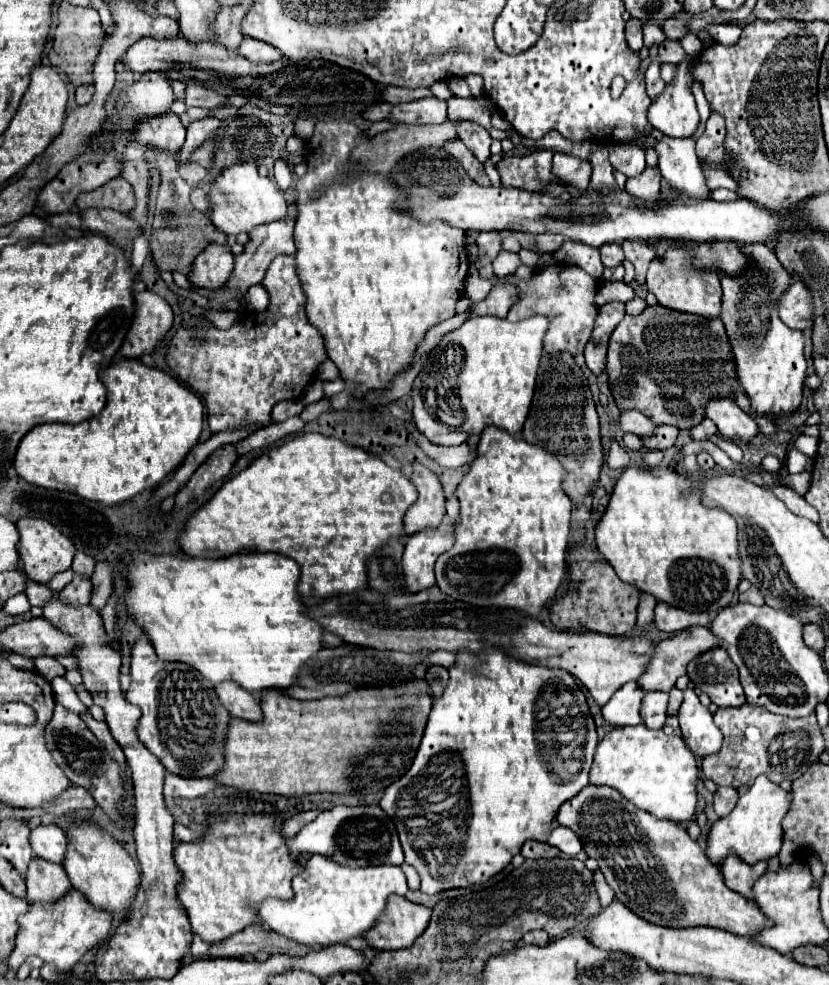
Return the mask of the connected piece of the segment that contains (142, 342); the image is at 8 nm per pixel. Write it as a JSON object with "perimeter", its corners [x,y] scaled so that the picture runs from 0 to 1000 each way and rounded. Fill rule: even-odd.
{"perimeter":[[[164,296],[164,321],[145,351],[150,363],[169,363],[174,357],[183,357],[191,345],[207,333],[207,313],[186,296]]]}

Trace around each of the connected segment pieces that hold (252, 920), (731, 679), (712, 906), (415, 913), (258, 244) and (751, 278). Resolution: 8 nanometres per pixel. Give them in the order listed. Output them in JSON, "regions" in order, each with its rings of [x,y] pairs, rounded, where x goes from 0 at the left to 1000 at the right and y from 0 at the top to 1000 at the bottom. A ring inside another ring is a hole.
{"regions":[[[[285,826],[285,828],[253,828],[251,839],[239,855],[217,855],[210,861],[210,871],[217,881],[217,916],[222,916],[224,928],[229,932],[232,946],[239,948],[246,956],[268,956],[280,948],[294,944],[302,938],[311,938],[309,924],[297,916],[314,916],[318,912],[340,912],[350,914],[352,891],[367,883],[367,879],[352,871],[345,853],[340,849],[343,830],[328,826]]],[[[861,658],[861,660],[854,660],[854,662],[844,664],[842,668],[837,668],[830,674],[830,688],[840,694],[840,698],[849,701],[849,705],[854,705],[856,711],[866,719],[893,719],[900,713],[897,701],[893,696],[890,680],[888,680],[885,672],[881,670],[881,666],[878,666],[878,662],[873,658]]],[[[709,796],[700,806],[680,814],[671,832],[678,839],[692,843],[707,867],[724,875],[724,883],[731,889],[731,895],[741,902],[743,914],[758,920],[767,930],[777,932],[779,936],[789,936],[791,940],[806,940],[806,942],[859,940],[902,952],[907,952],[912,944],[922,944],[922,940],[926,940],[926,932],[917,928],[912,916],[876,902],[869,881],[861,879],[849,869],[849,863],[840,857],[840,853],[830,849],[828,841],[818,839],[811,832],[786,830],[786,826],[767,820],[745,802],[733,798]]],[[[470,910],[454,940],[439,946],[444,962],[485,964],[497,960],[497,956],[514,944],[519,928],[519,922],[492,916],[487,910]]],[[[345,219],[340,223],[333,223],[333,225],[326,225],[326,227],[318,227],[318,229],[311,229],[309,234],[304,234],[299,246],[294,248],[294,256],[290,260],[285,260],[285,268],[282,268],[282,280],[277,284],[277,292],[268,290],[261,294],[261,303],[253,305],[256,313],[258,315],[265,315],[265,311],[275,305],[290,305],[302,290],[306,288],[314,288],[326,266],[335,260],[335,258],[347,258],[347,260],[355,260],[357,258],[357,250],[355,250],[355,227],[357,227],[357,221],[352,219]]],[[[897,248],[900,258],[907,262],[907,272],[893,282],[869,278],[871,284],[871,321],[881,343],[883,359],[888,363],[888,382],[905,406],[905,422],[922,422],[931,428],[958,420],[967,408],[967,394],[972,384],[970,339],[953,335],[938,323],[938,307],[955,280],[943,272],[929,248]]]]}

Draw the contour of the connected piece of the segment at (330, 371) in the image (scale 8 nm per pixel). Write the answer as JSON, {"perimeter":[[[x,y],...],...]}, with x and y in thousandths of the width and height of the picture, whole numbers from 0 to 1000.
{"perimeter":[[[391,365],[391,368],[386,370],[384,384],[386,384],[386,386],[405,386],[405,384],[408,384],[408,374],[405,374],[405,370],[400,370],[398,365]]]}

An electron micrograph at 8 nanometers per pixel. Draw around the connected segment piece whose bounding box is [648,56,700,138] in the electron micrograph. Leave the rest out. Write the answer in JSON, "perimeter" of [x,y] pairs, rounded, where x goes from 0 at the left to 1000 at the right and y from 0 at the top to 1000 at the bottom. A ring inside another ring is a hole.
{"perimeter":[[[828,57],[828,61],[818,65],[813,83],[808,83],[801,95],[782,110],[782,124],[808,140],[835,138],[844,124],[840,104],[832,93],[835,85],[832,71],[835,71],[835,57]]]}

